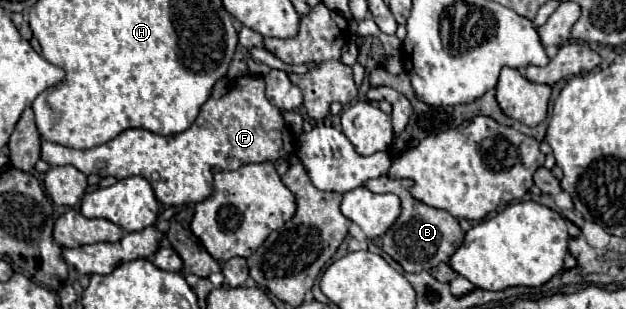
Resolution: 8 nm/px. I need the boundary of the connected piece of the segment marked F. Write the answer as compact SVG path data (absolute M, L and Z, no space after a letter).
M241 76L241 80L243 80L243 86L235 84L235 88L231 88L231 92L227 92L223 98L209 98L203 104L195 124L181 134L159 136L159 134L153 134L147 130L125 130L119 136L115 136L113 140L109 140L107 144L95 146L89 150L75 150L75 148L67 148L67 146L43 140L41 142L41 158L49 166L71 164L79 172L83 172L85 176L97 174L101 178L113 176L117 180L129 178L129 176L143 176L145 180L151 182L157 200L167 206L201 202L213 192L213 174L215 172L237 170L239 166L245 166L249 162L265 162L265 160L277 162L277 160L283 160L283 156L287 156L289 152L295 152L293 136L291 136L291 148L289 148L289 130L287 130L287 124L281 116L281 110L265 98L263 78L261 76Z

